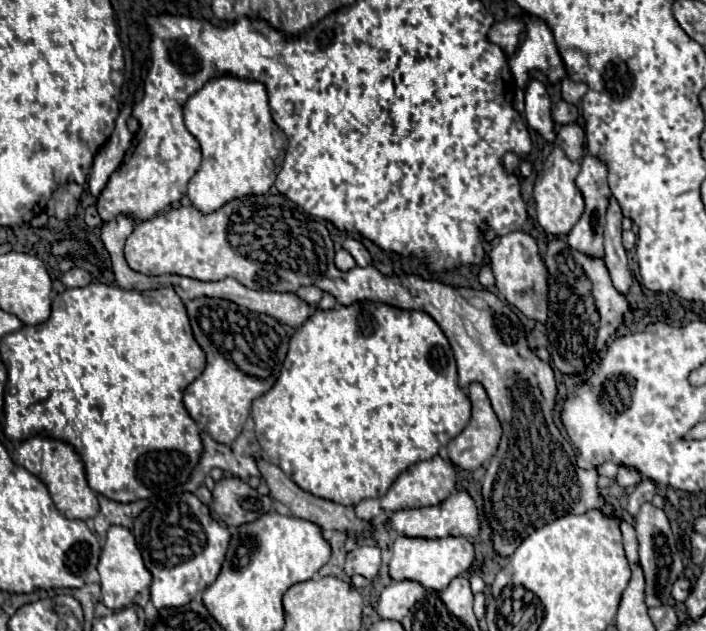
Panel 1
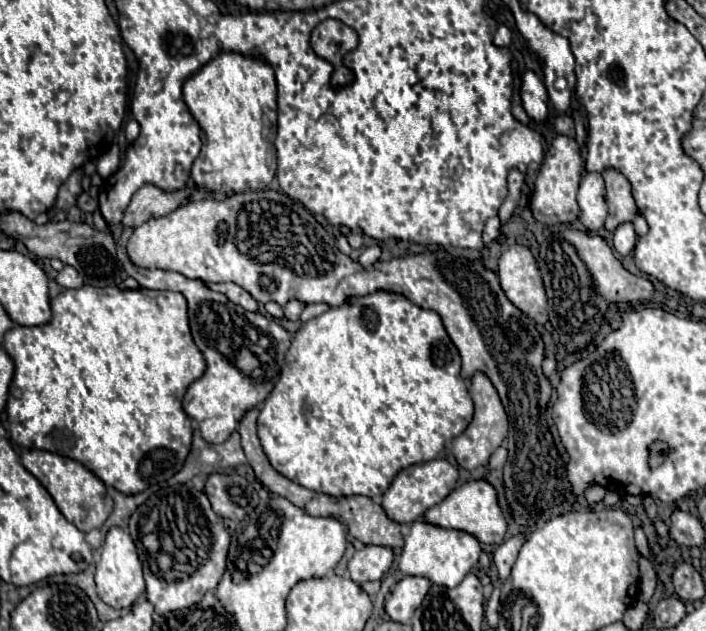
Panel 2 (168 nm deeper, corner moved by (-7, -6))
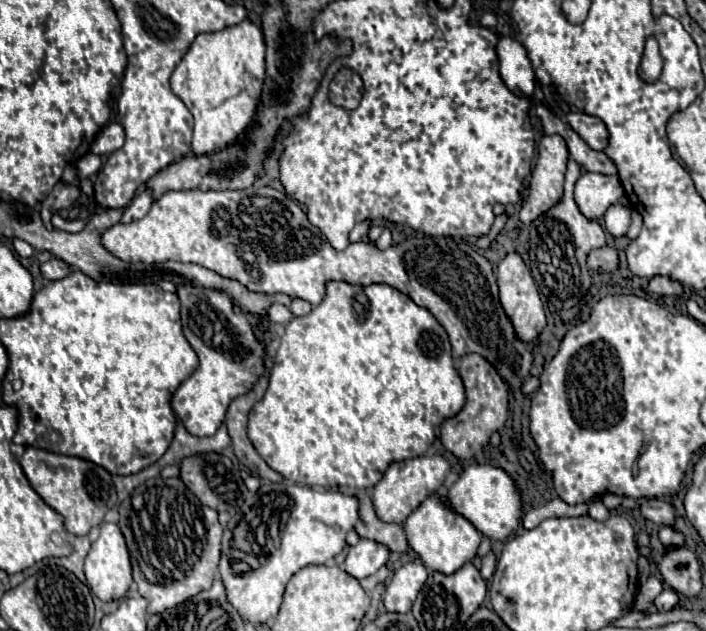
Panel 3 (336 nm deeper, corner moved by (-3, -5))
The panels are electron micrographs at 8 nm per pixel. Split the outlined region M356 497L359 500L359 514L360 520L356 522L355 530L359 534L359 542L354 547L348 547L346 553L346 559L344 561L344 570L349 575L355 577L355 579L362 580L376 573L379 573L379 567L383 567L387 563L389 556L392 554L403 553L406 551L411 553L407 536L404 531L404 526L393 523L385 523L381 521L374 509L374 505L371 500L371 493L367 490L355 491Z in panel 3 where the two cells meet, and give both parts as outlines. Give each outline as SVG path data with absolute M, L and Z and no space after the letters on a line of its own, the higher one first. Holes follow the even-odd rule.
M367 490L355 491L359 500L360 520L356 522L355 530L362 539L370 539L388 547L391 554L411 553L404 526L381 521L374 509L371 493Z
M360 538L354 547L348 547L344 570L355 579L362 580L379 573L377 569L387 563L389 556L392 554L385 545Z

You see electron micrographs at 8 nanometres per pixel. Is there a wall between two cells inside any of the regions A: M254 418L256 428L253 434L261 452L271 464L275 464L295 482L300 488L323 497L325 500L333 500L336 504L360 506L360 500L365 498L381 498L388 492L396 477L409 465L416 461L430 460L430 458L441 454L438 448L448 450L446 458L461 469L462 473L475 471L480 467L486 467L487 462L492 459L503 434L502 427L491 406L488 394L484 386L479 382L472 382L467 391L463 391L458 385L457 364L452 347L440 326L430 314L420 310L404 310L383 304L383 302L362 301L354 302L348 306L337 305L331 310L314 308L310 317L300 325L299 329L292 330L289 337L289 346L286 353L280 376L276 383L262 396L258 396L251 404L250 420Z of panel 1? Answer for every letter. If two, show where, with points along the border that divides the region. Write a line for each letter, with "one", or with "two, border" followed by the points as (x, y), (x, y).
A: two, border (466, 392), (470, 403), (470, 415), (463, 428), (444, 448)

